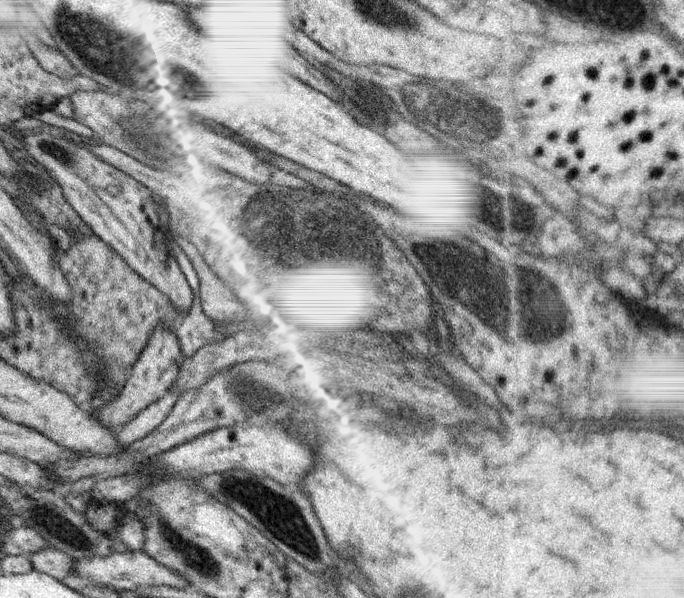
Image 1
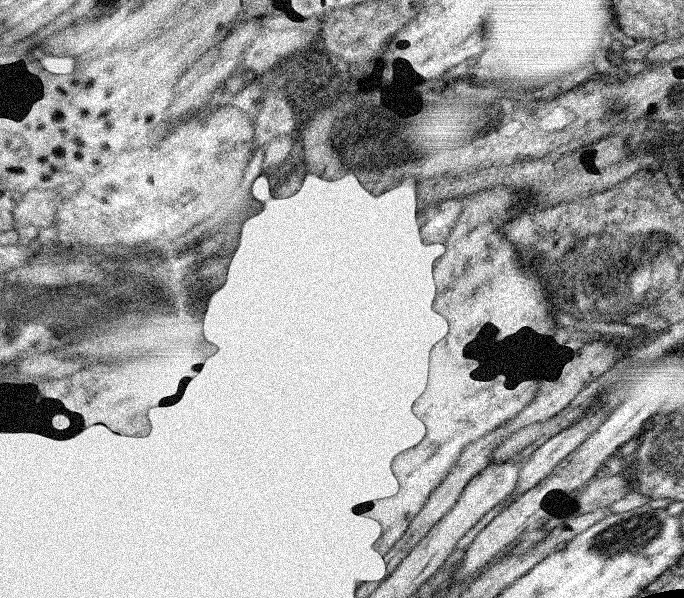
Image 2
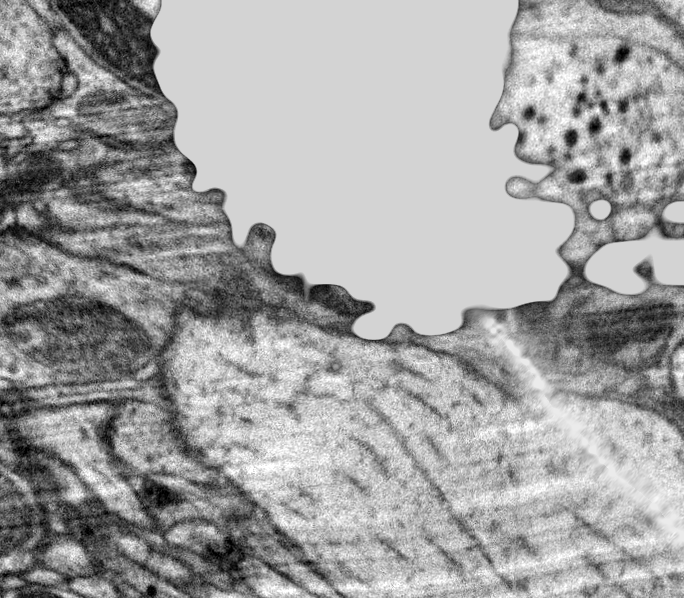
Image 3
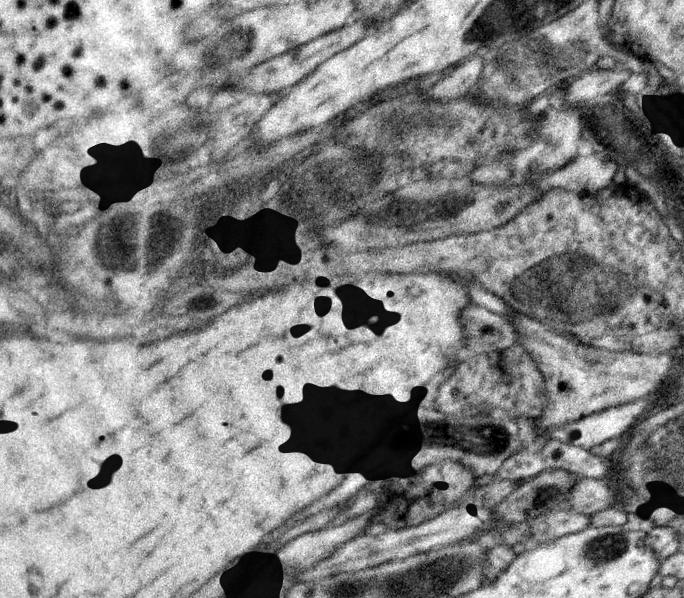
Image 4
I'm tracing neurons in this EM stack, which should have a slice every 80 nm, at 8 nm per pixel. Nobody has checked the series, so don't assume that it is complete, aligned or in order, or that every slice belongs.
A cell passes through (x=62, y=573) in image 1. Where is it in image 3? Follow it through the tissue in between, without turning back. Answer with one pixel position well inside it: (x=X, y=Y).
(x=98, y=588)

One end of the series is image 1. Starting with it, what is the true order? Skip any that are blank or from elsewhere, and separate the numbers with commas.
1, 4, 3, 2

